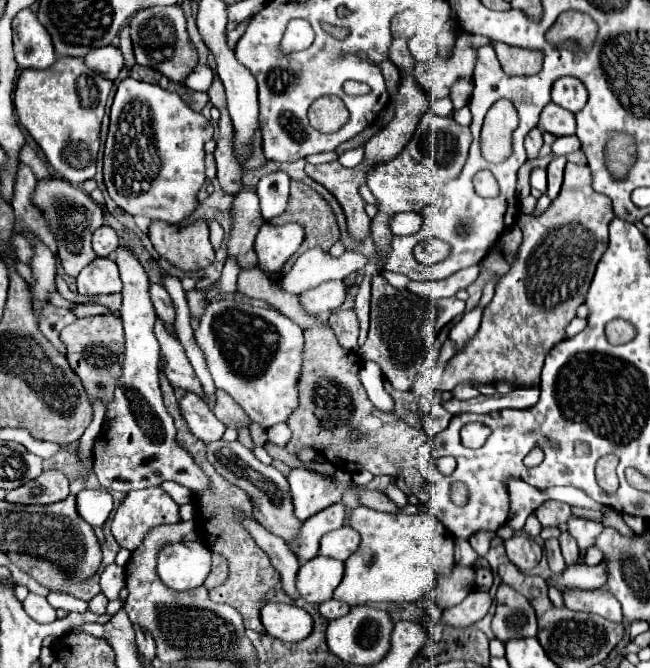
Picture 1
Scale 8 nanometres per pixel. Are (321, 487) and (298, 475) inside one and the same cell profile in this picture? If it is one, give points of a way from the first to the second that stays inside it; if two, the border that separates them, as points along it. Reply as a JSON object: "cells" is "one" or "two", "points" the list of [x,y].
{"cells":"one","points":[[311,480]]}

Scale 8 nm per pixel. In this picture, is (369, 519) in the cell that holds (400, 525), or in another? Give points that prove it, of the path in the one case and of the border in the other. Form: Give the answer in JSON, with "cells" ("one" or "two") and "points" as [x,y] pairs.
{"cells":"one","points":[[385,520]]}

